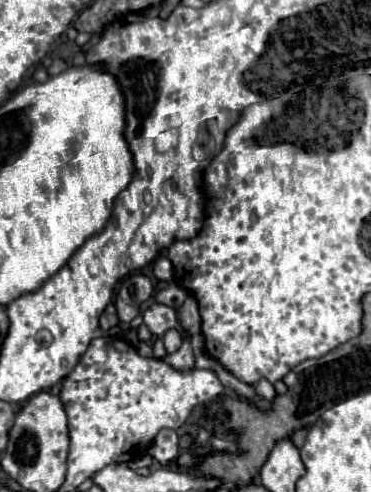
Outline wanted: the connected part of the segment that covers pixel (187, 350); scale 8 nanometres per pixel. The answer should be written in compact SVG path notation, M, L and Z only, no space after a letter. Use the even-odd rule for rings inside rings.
M189 333L183 339L183 345L175 351L175 353L168 354L165 363L169 363L175 369L191 369L195 365L195 357L193 357L193 349L191 349L191 337Z

